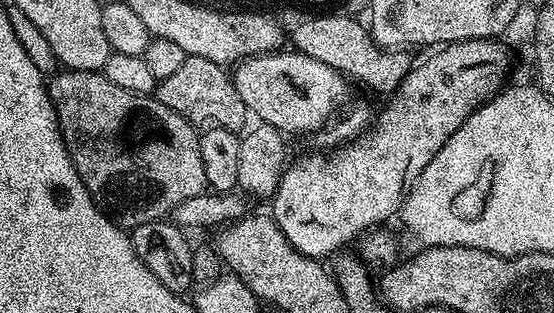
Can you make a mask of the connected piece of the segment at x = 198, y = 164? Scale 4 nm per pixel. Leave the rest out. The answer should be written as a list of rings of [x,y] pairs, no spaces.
[[[79,69],[55,72],[49,78],[48,88],[62,142],[66,144],[84,187],[88,187],[99,209],[120,228],[133,231],[144,223],[161,221],[177,202],[207,192],[204,159],[200,159],[199,130],[176,115],[176,111],[164,107],[157,96],[141,97],[116,87],[116,83],[108,83],[101,71],[89,73]]]

